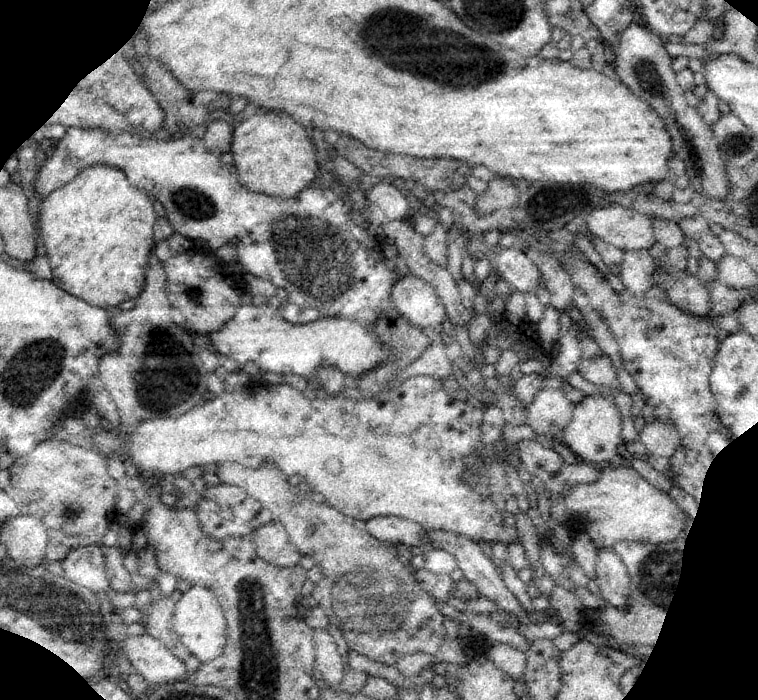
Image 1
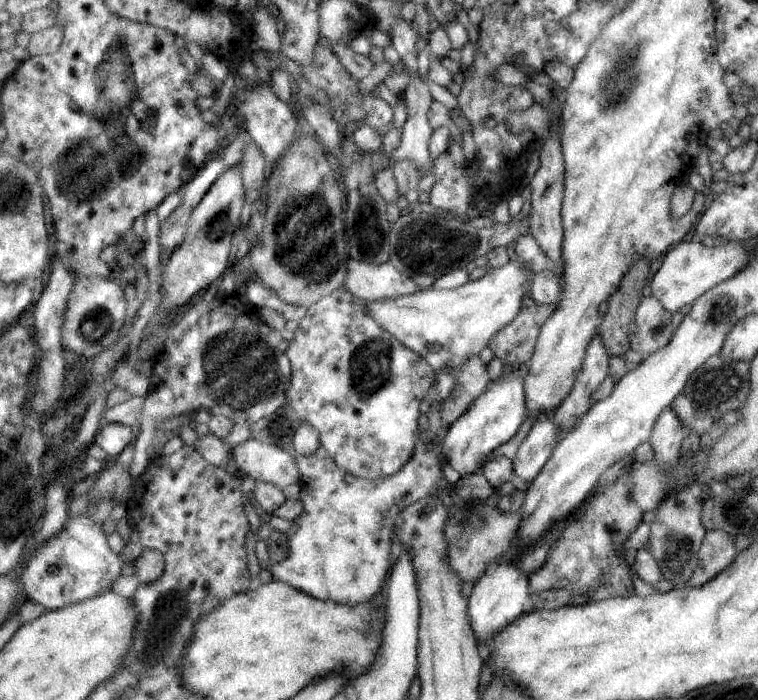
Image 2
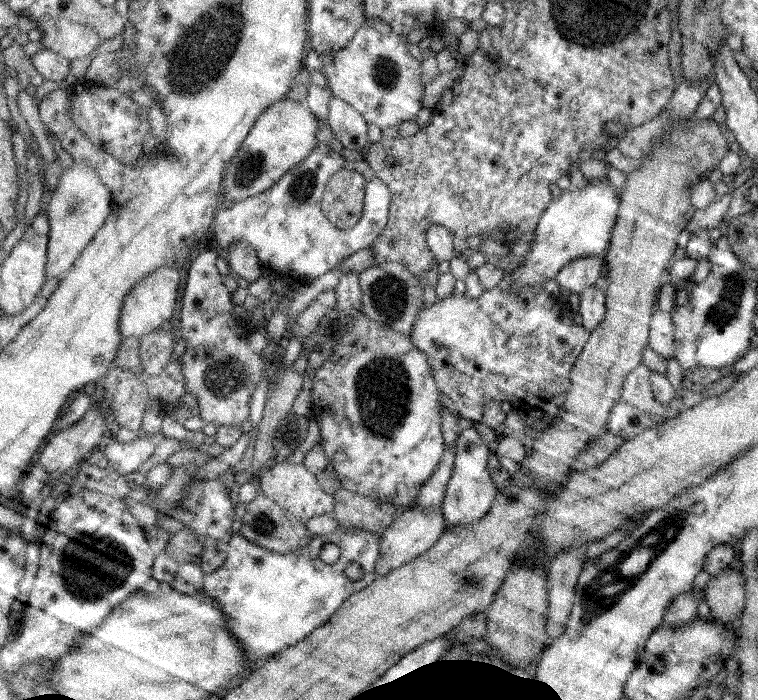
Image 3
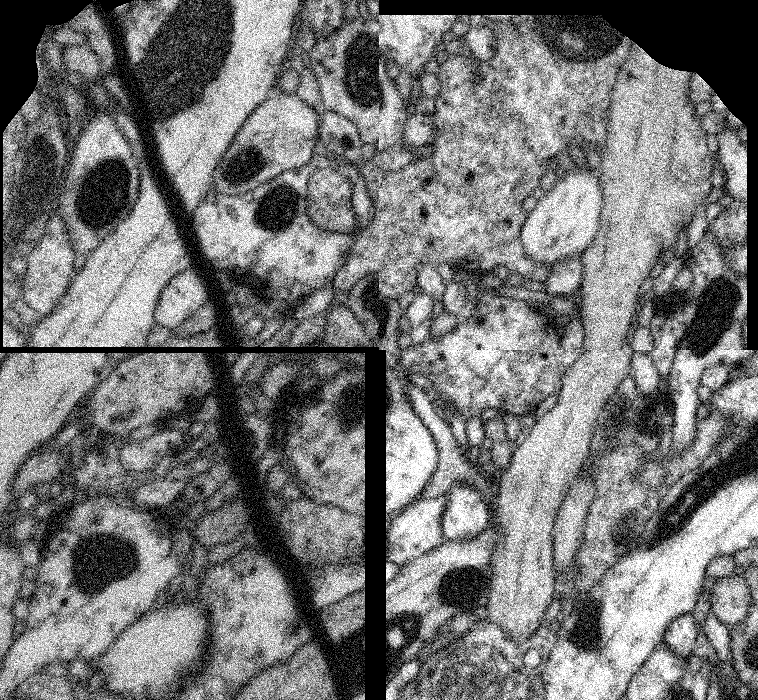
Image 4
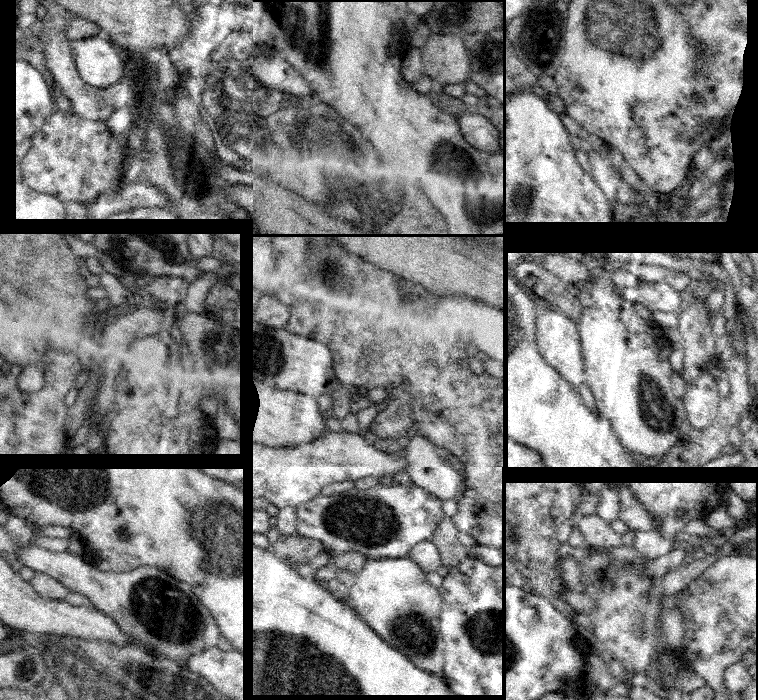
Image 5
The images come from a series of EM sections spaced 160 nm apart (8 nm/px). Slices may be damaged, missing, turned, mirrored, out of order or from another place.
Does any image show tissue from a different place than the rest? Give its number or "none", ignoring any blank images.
1

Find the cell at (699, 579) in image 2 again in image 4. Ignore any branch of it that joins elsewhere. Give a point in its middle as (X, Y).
(732, 596)

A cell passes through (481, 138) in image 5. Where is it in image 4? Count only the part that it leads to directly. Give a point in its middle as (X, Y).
(681, 636)

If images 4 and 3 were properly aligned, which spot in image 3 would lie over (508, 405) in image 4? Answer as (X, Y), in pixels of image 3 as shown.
(516, 400)

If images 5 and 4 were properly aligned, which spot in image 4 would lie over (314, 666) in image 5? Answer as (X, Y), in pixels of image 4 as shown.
(201, 62)

